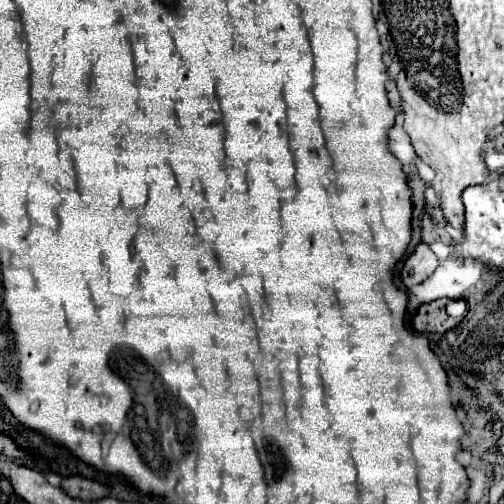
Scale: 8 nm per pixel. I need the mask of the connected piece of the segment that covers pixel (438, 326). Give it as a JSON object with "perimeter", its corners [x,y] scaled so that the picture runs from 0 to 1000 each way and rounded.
{"perimeter":[[[885,591],[849,599],[849,603],[837,603],[837,607],[825,615],[821,631],[817,631],[817,651],[821,651],[825,659],[833,659],[833,663],[841,663],[841,659],[885,663],[889,655],[905,651],[905,647],[909,647],[909,631],[889,627],[885,603],[889,603]]]}

